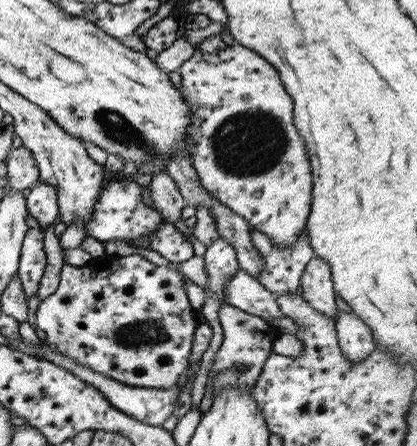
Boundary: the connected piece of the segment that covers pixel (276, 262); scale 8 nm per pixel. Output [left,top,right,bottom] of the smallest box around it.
[247,226,314,298]

